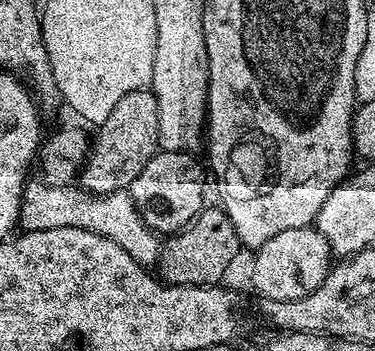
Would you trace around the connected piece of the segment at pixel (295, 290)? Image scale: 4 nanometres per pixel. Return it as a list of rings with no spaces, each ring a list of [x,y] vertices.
[[[316,227],[279,231],[275,239],[256,250],[254,257],[257,258],[253,261],[253,285],[266,301],[303,299],[303,295],[311,295],[311,291],[323,283],[331,268],[329,244]]]

